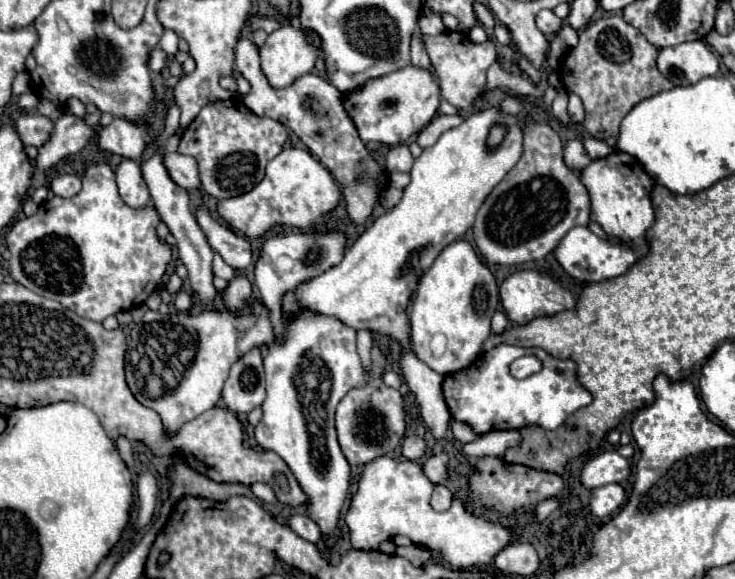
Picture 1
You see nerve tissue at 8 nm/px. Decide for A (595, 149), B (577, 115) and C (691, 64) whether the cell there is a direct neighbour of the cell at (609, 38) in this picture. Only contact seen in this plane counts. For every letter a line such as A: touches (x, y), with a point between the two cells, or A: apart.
A: touches (594, 137)
B: touches (582, 105)
C: touches (659, 70)

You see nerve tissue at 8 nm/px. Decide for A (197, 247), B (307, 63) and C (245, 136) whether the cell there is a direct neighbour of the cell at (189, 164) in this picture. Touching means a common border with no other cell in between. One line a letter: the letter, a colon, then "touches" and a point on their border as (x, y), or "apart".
A: touches (170, 175)
B: apart
C: touches (196, 162)

